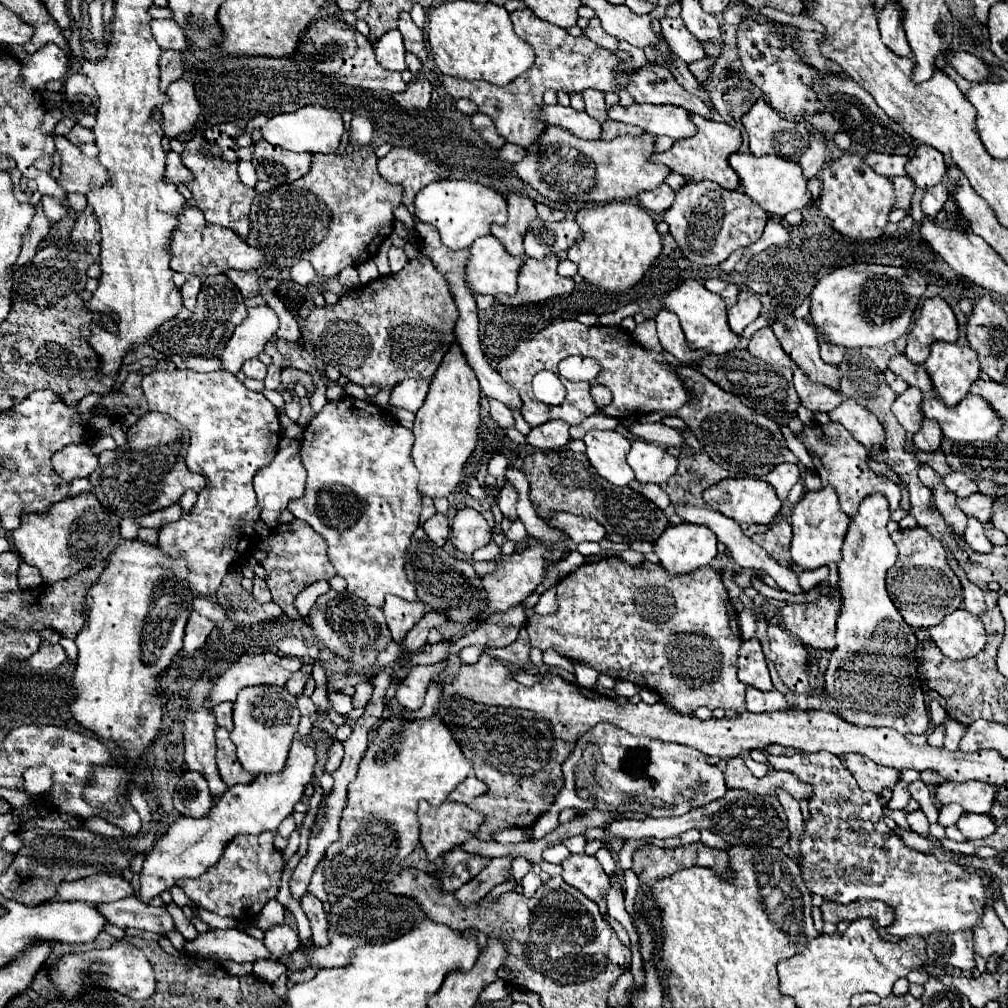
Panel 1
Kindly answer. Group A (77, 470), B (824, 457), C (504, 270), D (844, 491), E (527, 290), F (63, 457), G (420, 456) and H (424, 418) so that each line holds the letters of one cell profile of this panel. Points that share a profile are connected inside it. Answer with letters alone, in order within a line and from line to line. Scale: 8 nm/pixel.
A F
B D
C
E
G H

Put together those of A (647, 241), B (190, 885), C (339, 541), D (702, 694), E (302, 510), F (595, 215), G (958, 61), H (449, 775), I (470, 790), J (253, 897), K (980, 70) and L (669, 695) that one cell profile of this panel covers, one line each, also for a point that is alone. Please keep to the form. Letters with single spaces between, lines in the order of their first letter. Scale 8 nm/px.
A F
B J
C E
D L
G K
H
I

